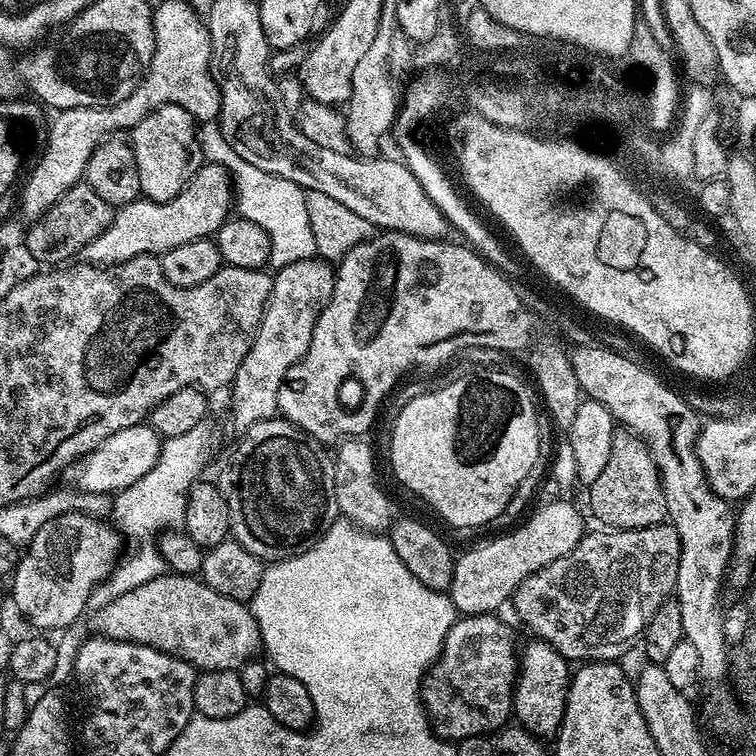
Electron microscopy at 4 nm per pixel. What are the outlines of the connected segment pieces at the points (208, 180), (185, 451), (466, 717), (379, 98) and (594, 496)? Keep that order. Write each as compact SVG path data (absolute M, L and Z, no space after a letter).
M204 162L174 198L161 204L157 200L138 198L123 205L113 215L111 226L84 247L82 256L93 266L107 266L121 264L135 256L163 254L174 250L174 246L211 237L229 219L233 208L234 185L228 169L223 164Z
M205 423L199 424L189 433L164 440L153 470L113 497L112 520L123 535L132 538L132 528L136 528L136 538L141 537L143 533L140 524L156 524L160 532L183 527L188 491L199 479L198 474L202 468L202 454L208 440L207 428Z
M483 612L477 616L461 615L446 634L444 645L440 648L440 655L437 656L435 664L424 673L424 679L420 686L420 698L424 702L424 710L428 713L428 719L432 726L432 731L437 736L449 741L459 742L471 736L488 736L499 733L513 719L512 694L516 690L516 678L518 675L518 644L516 648L516 636L512 633L512 628L504 620L499 620L499 615L491 612Z
M382 30L374 38L374 42L370 42L370 50L366 50L366 55L358 61L358 66L354 66L352 89L350 98L346 101L344 121L349 145L364 158L375 157L379 153L376 151L379 150L384 135L387 137L393 131L398 109L398 90L396 94L396 80L388 64L389 58L387 31Z
M638 440L626 442L623 446L613 445L610 462L606 470L587 489L588 508L609 529L645 528L665 523L668 511L664 487L660 484L660 472L647 445Z

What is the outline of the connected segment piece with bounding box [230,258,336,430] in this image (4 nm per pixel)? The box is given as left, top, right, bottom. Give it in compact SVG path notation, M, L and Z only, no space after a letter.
M313 258L290 262L286 266L276 268L272 276L272 289L268 304L262 314L262 322L252 340L250 350L246 354L244 364L238 366L236 377L232 379L230 393L232 392L232 424L237 430L254 426L259 420L271 420L278 412L278 390L291 368L301 360L310 350L310 338L314 334L314 326L318 318L324 313L324 308L330 302L336 273L333 265L327 260Z

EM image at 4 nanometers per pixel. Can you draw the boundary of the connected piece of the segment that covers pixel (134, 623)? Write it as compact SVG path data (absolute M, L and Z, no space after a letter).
M165 574L122 594L107 602L106 606L87 617L91 631L97 636L109 636L111 640L131 640L134 644L145 644L185 660L200 672L210 670L239 670L248 660L257 659L262 652L260 627L254 618L251 607L243 600L226 598L218 590L210 590L203 579L196 576Z

